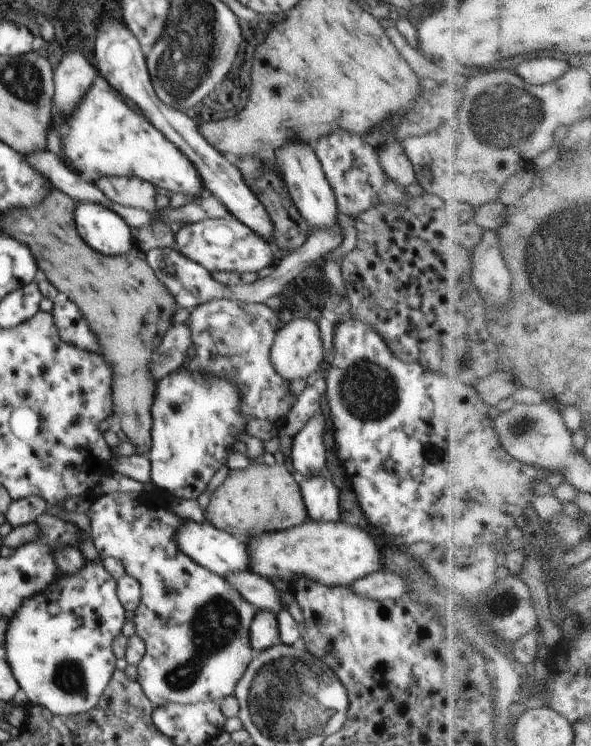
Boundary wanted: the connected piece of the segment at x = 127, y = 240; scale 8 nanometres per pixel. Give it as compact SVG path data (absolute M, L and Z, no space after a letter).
M78 203L74 210L74 221L82 241L102 255L123 256L135 248L131 228L108 208Z

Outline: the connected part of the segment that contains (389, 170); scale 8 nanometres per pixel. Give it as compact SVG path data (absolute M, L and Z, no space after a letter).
M395 141L390 145L383 145L378 152L379 162L385 174L404 189L414 185L416 178L408 156L403 152L401 142Z

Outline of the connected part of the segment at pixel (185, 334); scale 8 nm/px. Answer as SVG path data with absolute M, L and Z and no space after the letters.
M173 322L171 328L166 332L161 344L152 354L148 372L154 382L174 374L186 364L188 350L193 346L191 331L187 324Z

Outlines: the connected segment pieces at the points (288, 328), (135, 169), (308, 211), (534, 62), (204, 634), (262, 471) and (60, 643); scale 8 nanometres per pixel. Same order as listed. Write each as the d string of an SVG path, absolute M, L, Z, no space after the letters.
M296 318L277 331L271 349L271 362L278 376L282 376L284 380L292 382L308 378L312 372L320 370L320 364L324 359L324 344L316 322L308 318Z
M100 75L93 81L91 88L87 91L87 94L84 96L82 103L79 103L78 110L76 110L72 115L64 115L61 113L54 111L53 116L53 124L54 126L58 126L56 128L56 132L58 132L58 136L60 136L60 142L62 142L62 158L64 158L64 162L68 162L68 166L74 172L80 174L83 178L86 178L88 181L96 181L100 179L102 176L114 176L114 177L137 177L149 184L152 184L154 187L163 188L164 190L168 190L168 192L172 193L180 193L184 194L188 199L187 202L193 202L198 198L202 197L207 190L204 187L203 179L200 177L198 173L197 167L194 163L192 163L162 132L159 132L144 116L144 114L132 110L126 102L120 100L120 98L116 97L114 88L110 86L110 84Z
M300 140L293 141L276 151L274 158L281 166L283 180L295 208L308 228L310 230L328 229L332 228L334 224L338 224L337 201L328 180L324 177L324 172L312 146L302 143Z
M530 56L516 71L532 85L546 85L561 80L573 70L572 64L564 60L537 59Z
M113 492L93 498L86 513L90 519L89 536L100 558L117 558L123 562L126 573L140 584L141 601L133 614L133 622L135 634L145 642L145 653L137 664L136 680L153 708L170 703L220 702L232 696L254 656L250 629L256 608L224 577L210 572L178 550L174 538L186 519L172 512L170 501L160 493Z
M278 461L273 466L256 463L244 469L226 470L225 480L214 490L204 516L212 526L246 540L260 538L264 533L278 532L278 530L286 530L302 524L304 520L307 520L307 508L304 506L302 492L294 476L290 474L282 461Z
M102 561L88 562L80 573L58 572L56 580L40 594L26 598L24 604L10 618L5 634L5 648L1 653L8 661L14 678L24 694L28 705L41 705L59 716L81 715L93 709L108 686L114 670L116 656L112 643L120 636L128 616L118 598L118 584L112 578Z

